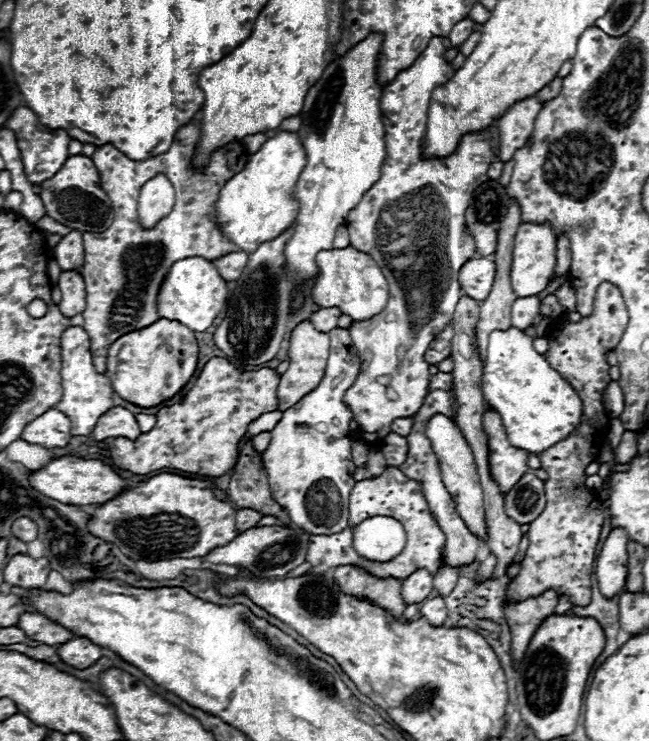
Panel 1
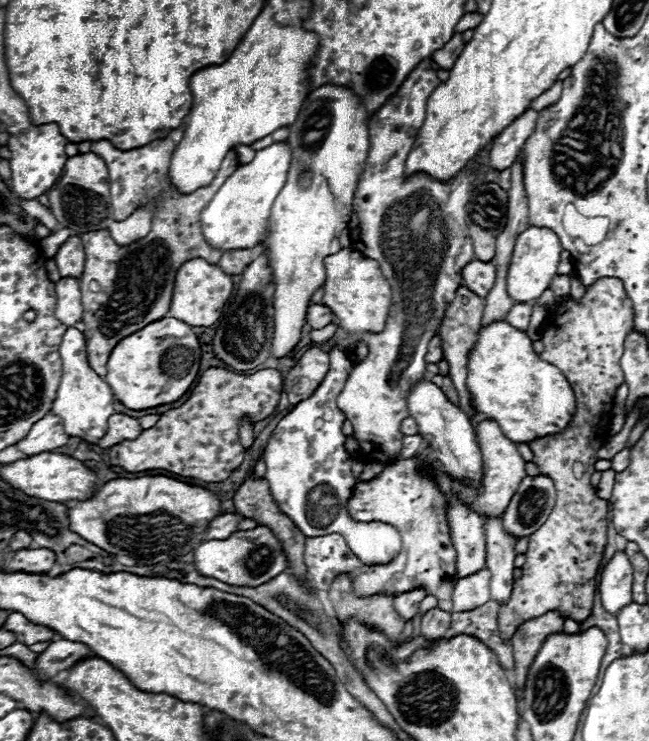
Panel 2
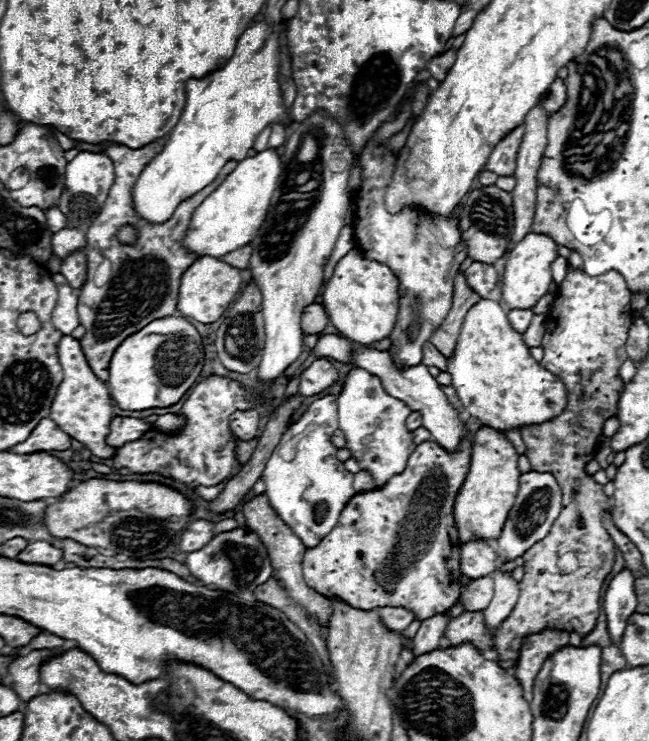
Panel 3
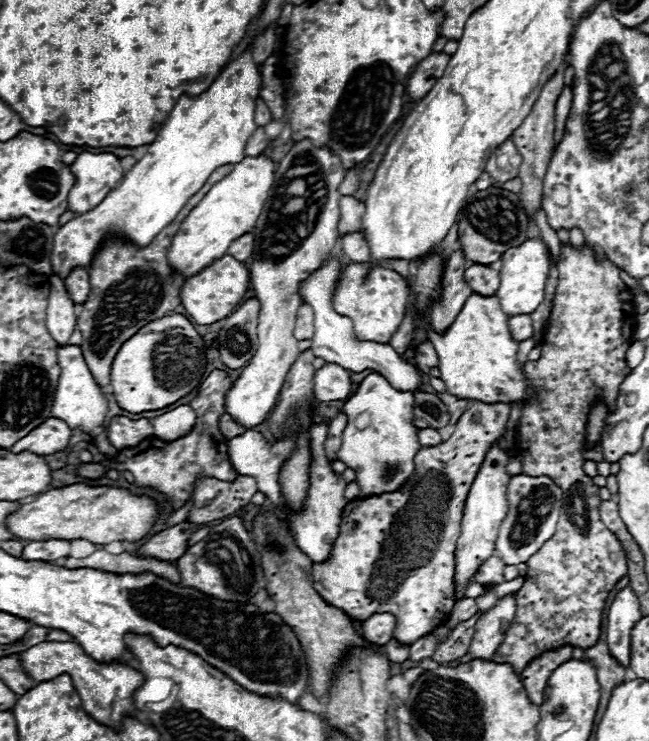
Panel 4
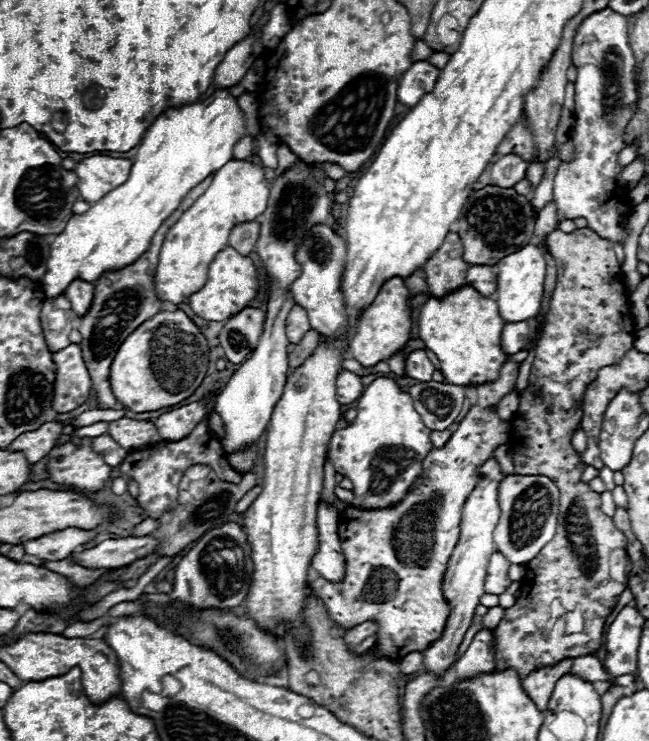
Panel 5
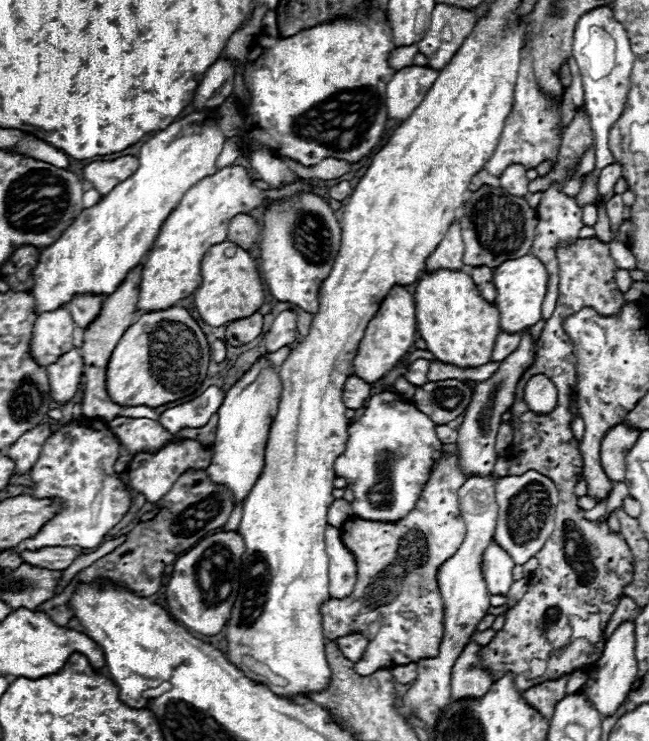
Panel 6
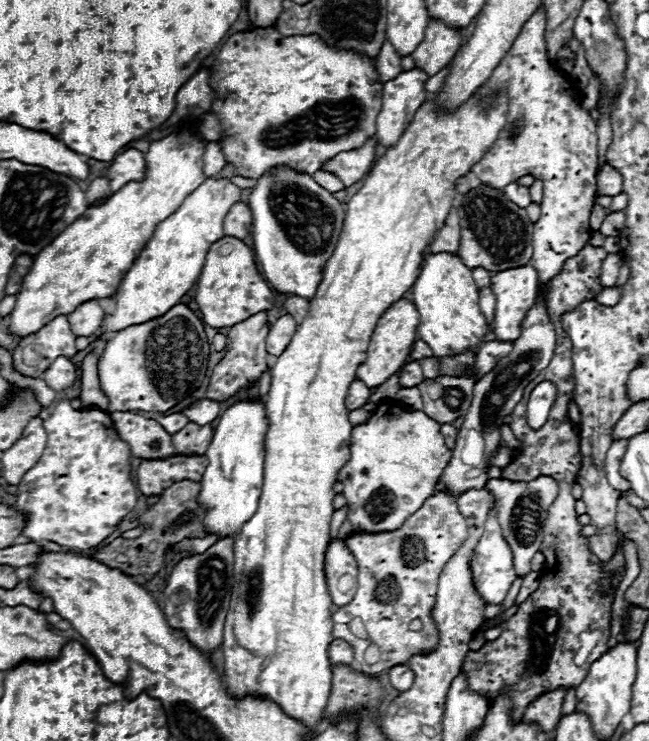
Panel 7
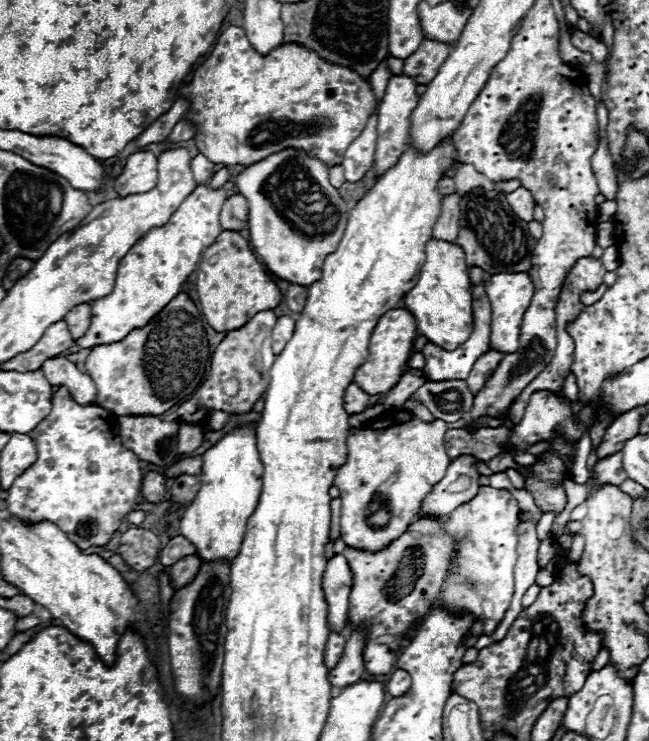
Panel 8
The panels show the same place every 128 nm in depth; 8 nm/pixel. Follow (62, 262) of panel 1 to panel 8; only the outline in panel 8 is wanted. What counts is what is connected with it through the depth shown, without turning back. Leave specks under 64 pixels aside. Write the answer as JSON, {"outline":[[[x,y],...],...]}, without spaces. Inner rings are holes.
{"outline":[[[82,304],[82,306],[76,306],[74,310],[70,310],[64,316],[64,322],[68,322],[68,328],[70,328],[70,334],[74,340],[84,336],[86,330],[90,328],[90,304]]]}

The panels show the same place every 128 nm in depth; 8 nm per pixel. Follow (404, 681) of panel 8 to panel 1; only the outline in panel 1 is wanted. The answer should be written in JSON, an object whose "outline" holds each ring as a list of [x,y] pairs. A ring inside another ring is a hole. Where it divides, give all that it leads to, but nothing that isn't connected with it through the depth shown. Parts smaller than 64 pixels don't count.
{"outline":[[[442,598],[424,600],[420,614],[422,614],[432,626],[444,626],[444,620],[446,620],[446,604],[444,604]]]}

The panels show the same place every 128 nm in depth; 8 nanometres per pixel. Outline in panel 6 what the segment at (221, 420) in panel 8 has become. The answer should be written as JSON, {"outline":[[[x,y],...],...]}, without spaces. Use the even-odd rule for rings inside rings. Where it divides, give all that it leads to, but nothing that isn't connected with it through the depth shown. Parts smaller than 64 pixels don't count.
{"outline":[[[210,386],[198,398],[162,412],[160,424],[174,436],[182,428],[202,428],[214,412],[222,406],[224,394],[218,386]]]}

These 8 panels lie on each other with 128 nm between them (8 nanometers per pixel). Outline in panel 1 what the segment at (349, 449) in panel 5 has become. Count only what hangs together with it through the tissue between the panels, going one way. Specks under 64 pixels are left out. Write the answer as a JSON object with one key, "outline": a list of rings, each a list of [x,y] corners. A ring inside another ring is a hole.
{"outline":[[[432,38],[428,48],[416,58],[416,62],[408,70],[402,70],[392,80],[392,84],[384,88],[380,110],[382,110],[382,122],[386,132],[384,136],[386,160],[382,164],[380,178],[376,180],[376,184],[364,192],[358,206],[350,210],[346,218],[350,246],[370,254],[378,262],[390,288],[388,306],[378,316],[364,322],[354,322],[350,326],[352,344],[360,354],[360,372],[356,382],[344,394],[344,402],[352,410],[360,430],[366,430],[364,440],[368,444],[380,444],[392,432],[388,430],[388,426],[396,418],[412,416],[424,404],[424,398],[428,394],[428,382],[430,382],[430,372],[428,372],[430,364],[424,360],[424,352],[428,350],[430,342],[436,338],[438,330],[442,332],[444,326],[452,320],[454,306],[460,298],[458,272],[470,258],[476,256],[474,240],[466,228],[464,214],[468,210],[472,192],[476,190],[476,186],[488,180],[486,172],[498,156],[498,124],[494,124],[484,132],[466,134],[460,146],[456,148],[456,152],[444,160],[422,158],[430,94],[436,86],[446,84],[454,74],[454,68],[444,58],[448,50],[450,50],[448,38]]]}

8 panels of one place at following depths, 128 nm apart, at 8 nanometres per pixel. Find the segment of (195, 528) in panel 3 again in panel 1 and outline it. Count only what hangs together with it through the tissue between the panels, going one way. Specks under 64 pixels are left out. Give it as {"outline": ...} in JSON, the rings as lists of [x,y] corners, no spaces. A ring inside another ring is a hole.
{"outline":[[[238,510],[238,512],[234,514],[236,530],[238,530],[238,532],[244,532],[244,530],[248,530],[248,528],[254,528],[260,518],[262,518],[262,514],[258,514],[256,510]]]}

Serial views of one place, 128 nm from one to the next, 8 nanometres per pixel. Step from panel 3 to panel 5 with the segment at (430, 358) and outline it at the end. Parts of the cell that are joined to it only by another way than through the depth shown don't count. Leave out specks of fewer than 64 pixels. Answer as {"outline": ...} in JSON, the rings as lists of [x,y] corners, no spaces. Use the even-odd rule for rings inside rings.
{"outline":[[[414,350],[412,354],[408,354],[408,358],[406,358],[406,374],[410,378],[420,380],[420,382],[428,382],[428,380],[432,380],[432,372],[434,372],[434,366],[428,360],[424,350]]]}

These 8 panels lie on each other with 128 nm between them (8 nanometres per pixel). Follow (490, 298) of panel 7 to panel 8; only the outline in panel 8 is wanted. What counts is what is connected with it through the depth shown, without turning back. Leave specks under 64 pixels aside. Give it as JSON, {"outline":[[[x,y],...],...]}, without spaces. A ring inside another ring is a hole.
{"outline":[[[482,286],[474,288],[472,290],[472,296],[474,296],[474,300],[472,300],[472,316],[474,316],[474,322],[472,324],[474,324],[474,328],[472,328],[472,334],[468,336],[468,340],[462,342],[456,350],[444,350],[444,348],[436,346],[432,342],[428,342],[424,346],[424,350],[422,350],[422,354],[426,358],[426,364],[424,364],[422,372],[432,382],[440,382],[440,380],[466,380],[468,374],[470,374],[470,370],[472,370],[472,366],[474,366],[474,362],[482,354],[486,354],[490,350],[490,320],[492,320],[490,318],[492,316],[490,302],[488,302]]]}

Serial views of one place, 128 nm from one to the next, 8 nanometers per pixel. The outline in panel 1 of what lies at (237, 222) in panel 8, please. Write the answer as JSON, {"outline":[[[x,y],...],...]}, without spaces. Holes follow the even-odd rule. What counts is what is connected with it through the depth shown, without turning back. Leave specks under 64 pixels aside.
{"outline":[[[232,252],[232,254],[226,254],[218,260],[214,260],[214,266],[220,270],[220,276],[230,282],[230,280],[240,278],[240,274],[246,266],[246,260],[248,260],[246,252]]]}

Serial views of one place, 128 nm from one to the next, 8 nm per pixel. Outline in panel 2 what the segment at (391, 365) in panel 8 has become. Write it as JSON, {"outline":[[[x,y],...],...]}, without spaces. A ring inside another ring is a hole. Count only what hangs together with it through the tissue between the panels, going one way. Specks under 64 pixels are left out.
{"outline":[[[342,248],[336,254],[326,256],[326,284],[324,284],[324,304],[336,316],[336,322],[348,334],[360,332],[382,332],[386,326],[388,310],[392,304],[392,288],[384,278],[380,264],[366,258],[354,248]]]}

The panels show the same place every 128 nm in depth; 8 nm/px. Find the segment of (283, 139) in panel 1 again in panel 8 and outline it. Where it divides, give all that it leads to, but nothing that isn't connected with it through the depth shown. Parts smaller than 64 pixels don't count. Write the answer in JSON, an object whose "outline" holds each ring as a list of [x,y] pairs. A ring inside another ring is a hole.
{"outline":[[[200,184],[172,214],[172,218],[160,226],[152,228],[122,260],[118,266],[116,286],[112,294],[94,300],[92,306],[92,326],[88,332],[76,340],[80,348],[96,348],[100,344],[122,342],[130,330],[146,326],[178,292],[182,282],[196,270],[202,250],[208,248],[220,228],[220,210],[228,198],[226,190],[210,190]]]}

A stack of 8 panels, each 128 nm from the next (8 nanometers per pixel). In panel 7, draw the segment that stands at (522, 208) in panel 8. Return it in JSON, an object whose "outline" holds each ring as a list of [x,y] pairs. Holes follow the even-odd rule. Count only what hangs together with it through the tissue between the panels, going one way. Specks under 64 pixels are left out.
{"outline":[[[512,182],[512,184],[508,184],[506,188],[504,188],[504,194],[508,196],[508,200],[512,200],[512,202],[516,202],[516,206],[520,206],[520,208],[526,208],[526,206],[530,206],[530,192],[528,192],[528,188],[524,188],[524,186],[518,186],[516,182]]]}

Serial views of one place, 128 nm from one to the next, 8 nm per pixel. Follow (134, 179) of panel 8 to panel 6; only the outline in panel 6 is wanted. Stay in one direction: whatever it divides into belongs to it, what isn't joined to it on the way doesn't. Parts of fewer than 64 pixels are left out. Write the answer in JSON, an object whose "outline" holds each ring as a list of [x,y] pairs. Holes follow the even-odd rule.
{"outline":[[[122,156],[110,162],[92,162],[84,168],[84,178],[104,196],[114,186],[130,178],[138,170],[138,160],[134,156]]]}

